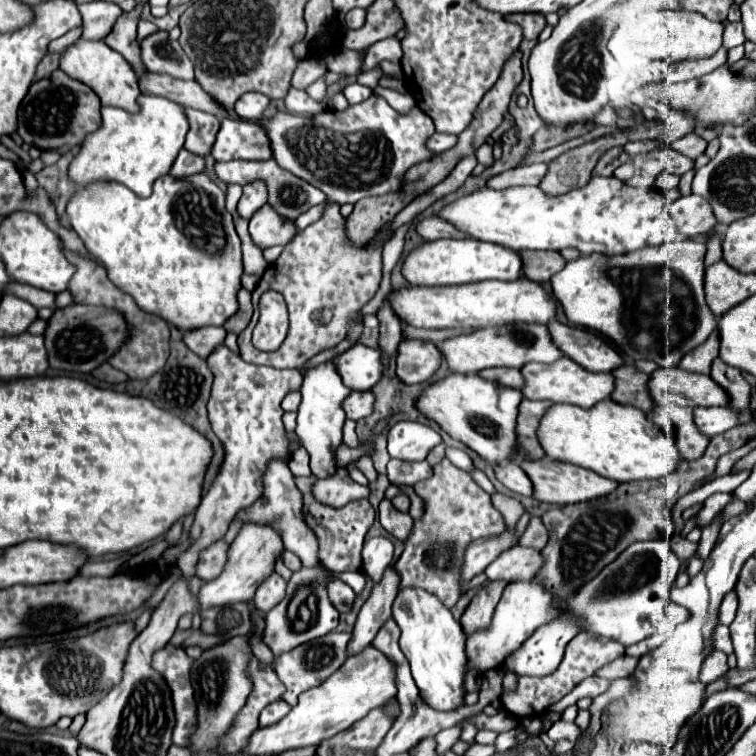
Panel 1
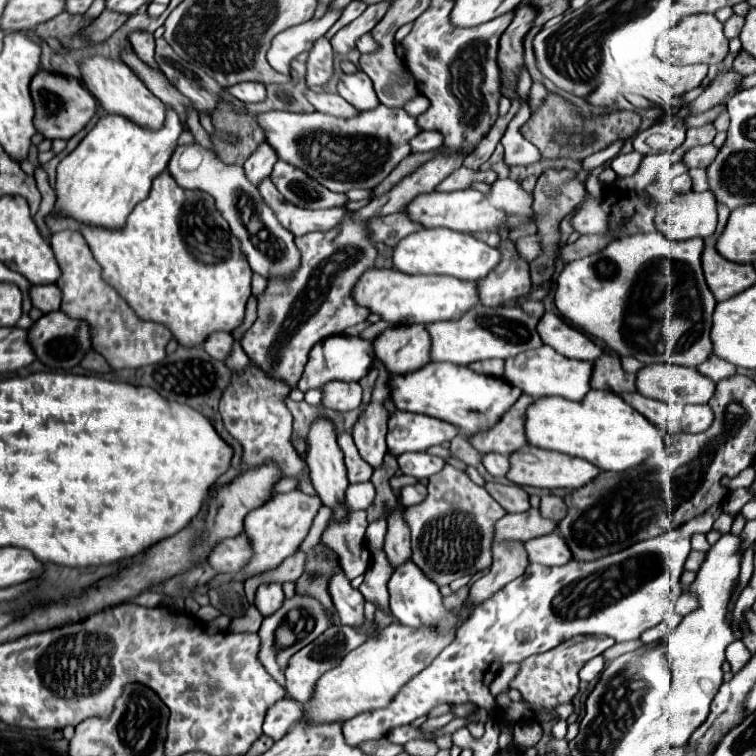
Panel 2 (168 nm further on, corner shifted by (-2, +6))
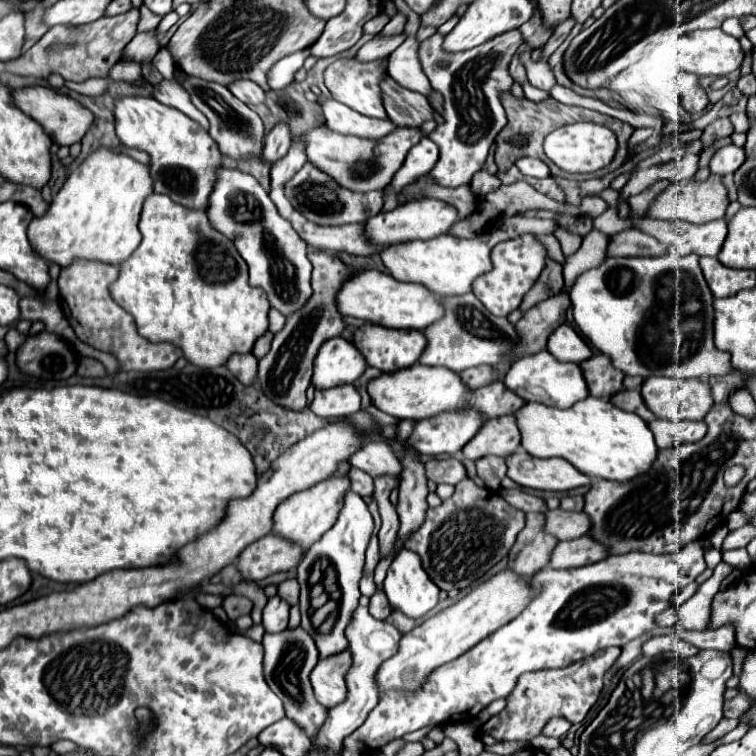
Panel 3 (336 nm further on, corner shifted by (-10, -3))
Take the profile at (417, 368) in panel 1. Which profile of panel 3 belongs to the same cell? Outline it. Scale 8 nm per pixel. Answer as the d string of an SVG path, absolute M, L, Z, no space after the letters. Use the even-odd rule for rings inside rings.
M361 325L353 333L353 343L367 365L391 373L417 363L427 339L421 331L387 329L381 325Z

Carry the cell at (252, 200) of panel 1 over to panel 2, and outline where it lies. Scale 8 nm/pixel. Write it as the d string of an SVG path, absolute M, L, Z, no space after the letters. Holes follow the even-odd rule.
M263 142L251 156L249 160L243 164L243 170L245 170L245 176L251 180L253 186L259 186L267 176L271 176L271 170L273 170L273 164L277 162L277 156L275 156L275 150Z

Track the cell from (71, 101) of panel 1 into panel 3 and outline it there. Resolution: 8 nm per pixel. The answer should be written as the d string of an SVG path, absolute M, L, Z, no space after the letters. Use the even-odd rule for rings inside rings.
M21 87L21 89L13 89L11 91L11 103L21 109L27 117L33 117L33 121L37 121L43 131L53 139L53 143L57 145L73 145L77 141L83 139L83 135L87 133L87 129L91 127L91 111L83 109L83 105L79 105L77 101L73 101L71 97L51 89L51 87Z

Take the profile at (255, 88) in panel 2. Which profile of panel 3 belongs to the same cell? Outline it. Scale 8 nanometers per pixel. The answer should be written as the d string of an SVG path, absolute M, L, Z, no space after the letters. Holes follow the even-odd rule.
M239 79L239 81L233 81L231 85L227 85L227 89L229 89L237 99L241 99L245 105L249 105L249 107L265 101L265 91L263 91L259 85L255 85L253 81L243 81L243 79Z

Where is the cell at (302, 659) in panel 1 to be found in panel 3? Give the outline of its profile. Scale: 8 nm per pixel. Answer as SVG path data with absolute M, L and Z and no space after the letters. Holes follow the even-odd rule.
M343 651L335 657L321 659L311 673L313 691L319 697L319 703L325 707L335 707L347 699L345 673L351 667L351 653Z

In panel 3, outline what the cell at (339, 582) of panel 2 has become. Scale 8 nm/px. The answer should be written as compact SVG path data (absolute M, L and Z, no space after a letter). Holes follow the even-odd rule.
M357 607L357 611L353 613L353 621L347 627L347 639L349 639L349 649L353 657L353 665L347 671L349 695L347 695L347 701L329 709L329 719L321 727L313 749L321 747L321 749L339 751L343 747L343 739L351 735L367 719L367 713L379 703L379 689L377 689L377 679L375 679L379 665L397 653L401 637L403 633L399 633L399 629L395 629L391 623L377 621L375 617L369 615L367 607Z

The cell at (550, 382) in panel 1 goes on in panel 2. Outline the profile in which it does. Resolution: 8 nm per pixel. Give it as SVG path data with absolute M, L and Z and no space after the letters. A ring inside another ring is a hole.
M541 346L535 352L523 352L519 356L513 356L511 360L505 360L505 374L503 374L507 382L515 384L529 396L535 398L563 396L567 400L583 400L591 390L591 376L593 376L591 362L565 358L551 346Z

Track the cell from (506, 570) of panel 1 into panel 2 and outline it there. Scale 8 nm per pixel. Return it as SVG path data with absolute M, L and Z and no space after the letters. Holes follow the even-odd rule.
M545 534L525 542L525 552L529 562L537 562L543 566L561 566L571 560L571 552L567 552L567 544L559 540L555 534Z

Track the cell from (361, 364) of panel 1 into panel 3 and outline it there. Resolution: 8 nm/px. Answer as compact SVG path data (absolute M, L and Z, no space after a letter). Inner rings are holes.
M343 337L325 341L313 363L313 385L315 389L329 389L343 383L353 383L367 363L355 345Z

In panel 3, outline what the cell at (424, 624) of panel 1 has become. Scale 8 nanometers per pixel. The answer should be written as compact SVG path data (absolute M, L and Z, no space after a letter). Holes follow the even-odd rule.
M405 547L389 565L383 587L391 607L413 619L431 611L439 601L439 589L421 567L419 555Z

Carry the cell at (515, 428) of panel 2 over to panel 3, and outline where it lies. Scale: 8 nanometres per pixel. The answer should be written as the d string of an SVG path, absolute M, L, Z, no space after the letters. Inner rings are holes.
M513 415L485 421L477 435L463 447L463 457L477 461L485 455L509 457L521 443L521 435Z

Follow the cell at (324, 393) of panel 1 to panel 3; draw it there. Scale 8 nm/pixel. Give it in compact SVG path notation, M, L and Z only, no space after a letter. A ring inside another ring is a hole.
M349 491L345 495L345 505L335 521L335 525L323 533L323 537L309 547L309 551L305 553L303 561L297 567L297 581L301 585L301 601L299 601L299 609L301 609L301 627L313 637L317 649L319 649L319 659L331 657L335 653L341 653L347 649L347 637L345 637L345 629L353 619L353 611L357 607L357 601L361 597L359 593L359 581L363 575L363 565L365 565L365 549L369 545L369 539L373 535L373 517L367 511L365 501ZM315 583L323 583L325 589L339 589L341 597L337 601L337 619L335 625L329 633L321 633L319 629L309 629L309 619L311 619L311 603L309 603L309 591Z

